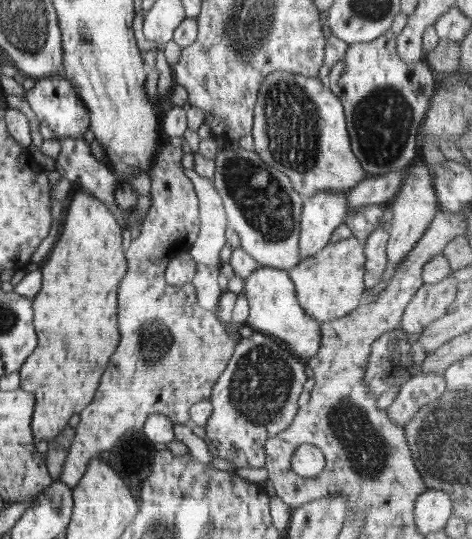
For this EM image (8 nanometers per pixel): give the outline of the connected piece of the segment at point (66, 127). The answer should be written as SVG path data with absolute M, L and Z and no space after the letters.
M53 74L53 76L37 79L35 85L26 92L26 98L39 121L51 127L57 137L84 137L87 129L90 129L89 110L73 84L63 74Z

